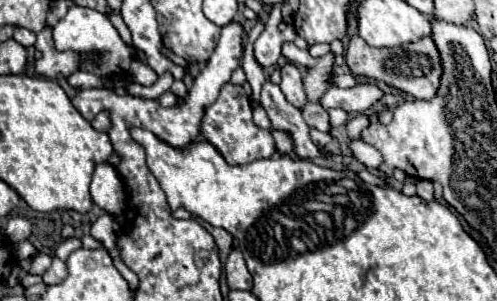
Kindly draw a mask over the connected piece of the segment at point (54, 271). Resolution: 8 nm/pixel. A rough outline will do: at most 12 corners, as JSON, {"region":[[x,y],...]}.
{"region":[[53,257],[51,267],[43,273],[45,285],[61,283],[67,267]]}

